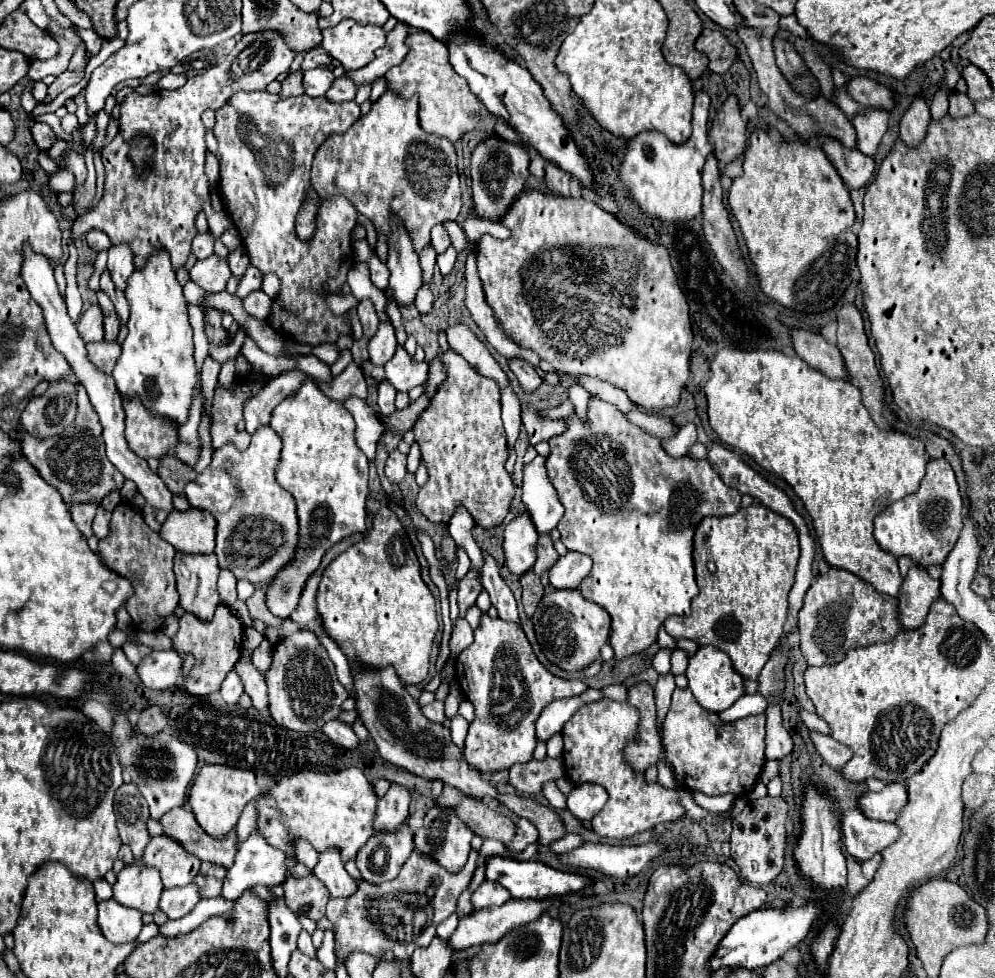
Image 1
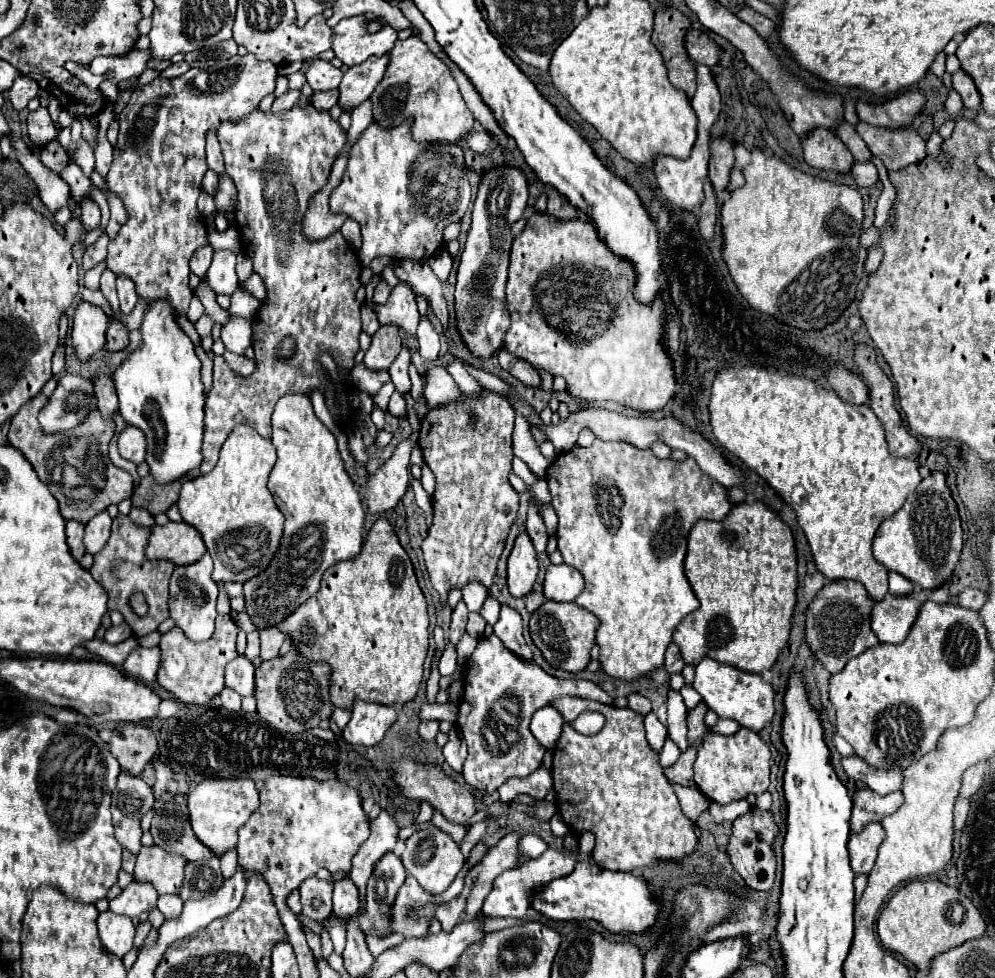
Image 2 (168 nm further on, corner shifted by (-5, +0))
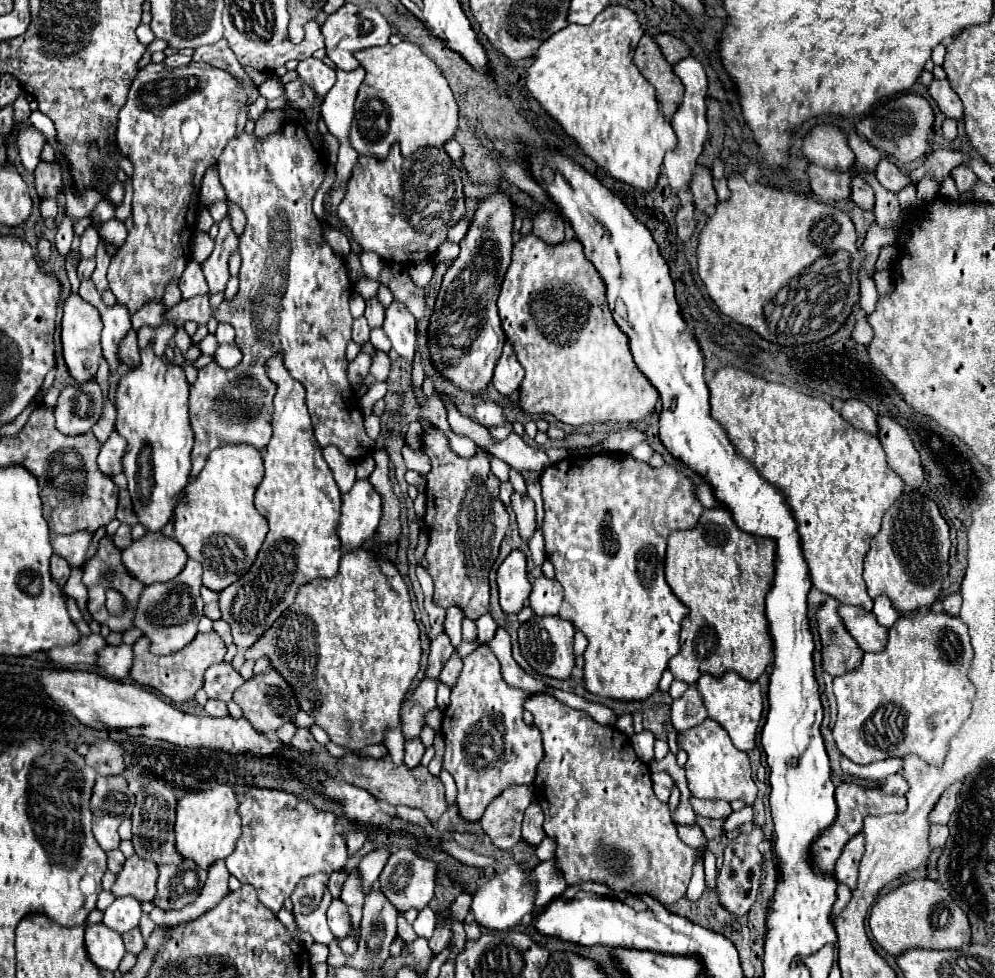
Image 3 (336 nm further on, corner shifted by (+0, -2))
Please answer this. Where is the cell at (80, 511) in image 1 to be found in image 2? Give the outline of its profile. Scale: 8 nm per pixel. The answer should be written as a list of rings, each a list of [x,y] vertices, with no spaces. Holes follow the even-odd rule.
[[[66,521],[66,537],[68,537],[68,547],[72,551],[72,555],[80,561],[86,553],[86,547],[82,543],[82,535],[84,535],[84,523],[78,523],[78,521]]]

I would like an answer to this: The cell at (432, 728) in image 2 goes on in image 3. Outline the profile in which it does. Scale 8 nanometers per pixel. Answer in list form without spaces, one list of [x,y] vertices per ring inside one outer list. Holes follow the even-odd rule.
[[[419,739],[407,741],[407,743],[405,743],[405,759],[403,759],[405,767],[407,767],[407,769],[417,767],[419,761],[421,761],[421,757],[423,757],[423,753],[425,753],[425,747],[421,747],[421,741],[419,741]]]

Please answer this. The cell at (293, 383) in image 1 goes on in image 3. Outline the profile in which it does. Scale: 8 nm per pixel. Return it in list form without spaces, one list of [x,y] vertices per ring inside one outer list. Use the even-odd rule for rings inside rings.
[[[329,445],[323,449],[323,459],[327,461],[329,469],[333,471],[333,477],[341,489],[341,493],[347,493],[355,483],[355,463],[345,459],[335,445]]]

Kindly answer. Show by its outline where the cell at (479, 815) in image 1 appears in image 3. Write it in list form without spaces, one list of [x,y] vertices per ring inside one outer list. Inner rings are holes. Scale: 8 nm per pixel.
[[[349,753],[349,755],[343,755],[337,759],[337,769],[347,783],[369,791],[379,801],[385,801],[389,805],[407,805],[407,807],[421,809],[431,823],[435,823],[447,809],[447,801],[443,795],[445,793],[443,783],[437,777],[433,777],[427,771],[427,767],[423,767],[423,765],[417,765],[413,769],[407,769],[405,765],[393,767],[389,755],[385,755],[381,759],[371,759],[371,757],[361,759],[361,757],[355,757]]]

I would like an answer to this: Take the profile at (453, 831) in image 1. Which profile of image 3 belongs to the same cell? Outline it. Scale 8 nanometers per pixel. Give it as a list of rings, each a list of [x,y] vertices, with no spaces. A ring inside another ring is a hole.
[[[399,849],[391,853],[391,857],[385,863],[383,873],[379,875],[379,889],[385,893],[389,903],[399,911],[405,913],[407,909],[417,909],[421,911],[431,899],[433,899],[433,889],[435,889],[435,865],[427,859],[421,859],[417,853],[411,849]]]

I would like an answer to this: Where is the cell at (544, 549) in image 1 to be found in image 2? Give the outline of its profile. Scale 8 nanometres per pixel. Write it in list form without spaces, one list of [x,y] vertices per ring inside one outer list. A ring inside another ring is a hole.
[[[530,505],[530,511],[528,511],[528,519],[526,519],[526,531],[534,543],[534,549],[540,553],[540,555],[546,555],[546,543],[548,543],[548,531],[538,515],[538,509],[534,505]]]

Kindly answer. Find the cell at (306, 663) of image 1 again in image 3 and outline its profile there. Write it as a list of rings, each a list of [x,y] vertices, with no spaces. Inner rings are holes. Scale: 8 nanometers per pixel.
[[[273,669],[265,671],[263,675],[255,675],[255,677],[251,677],[249,681],[245,681],[245,683],[237,689],[237,693],[233,693],[233,701],[241,707],[243,717],[247,717],[247,719],[251,721],[251,725],[253,725],[259,733],[265,733],[265,735],[277,731],[283,723],[289,721],[289,717],[291,717],[293,713],[299,711],[297,701],[295,701],[295,697],[293,697],[293,689],[291,689],[291,687],[285,683],[285,679],[283,679],[277,671],[273,671]]]

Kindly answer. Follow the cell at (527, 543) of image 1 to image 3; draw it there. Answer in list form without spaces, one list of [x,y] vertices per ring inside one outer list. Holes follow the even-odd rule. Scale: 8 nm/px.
[[[515,549],[509,557],[501,563],[497,571],[497,585],[499,585],[499,605],[505,615],[519,613],[531,593],[531,583],[527,579],[527,559],[525,555]]]

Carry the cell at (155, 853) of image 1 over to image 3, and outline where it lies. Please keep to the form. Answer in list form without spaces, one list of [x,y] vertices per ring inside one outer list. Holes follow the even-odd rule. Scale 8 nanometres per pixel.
[[[137,855],[129,857],[121,869],[121,873],[117,873],[117,879],[111,887],[113,897],[125,897],[131,895],[137,901],[151,901],[157,893],[157,865],[151,861],[145,861]]]

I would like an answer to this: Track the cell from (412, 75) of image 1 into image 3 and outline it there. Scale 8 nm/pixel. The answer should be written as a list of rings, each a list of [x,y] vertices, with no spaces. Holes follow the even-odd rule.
[[[411,41],[399,45],[369,47],[357,51],[365,69],[365,81],[355,101],[349,143],[359,157],[385,159],[391,145],[399,143],[401,155],[409,157],[421,147],[443,147],[457,131],[457,103],[439,67]]]

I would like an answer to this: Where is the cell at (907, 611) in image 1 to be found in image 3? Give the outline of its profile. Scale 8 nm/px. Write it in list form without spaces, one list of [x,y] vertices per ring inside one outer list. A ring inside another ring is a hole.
[[[839,605],[839,617],[845,623],[845,629],[849,629],[849,635],[855,637],[857,645],[863,651],[877,653],[885,647],[887,641],[887,629],[877,625],[873,613],[865,613],[863,609],[857,609],[853,605]]]

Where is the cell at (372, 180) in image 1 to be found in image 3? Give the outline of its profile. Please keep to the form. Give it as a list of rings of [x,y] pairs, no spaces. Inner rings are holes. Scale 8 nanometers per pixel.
[[[393,145],[387,159],[383,161],[359,157],[337,213],[341,221],[351,229],[353,239],[363,249],[377,253],[381,259],[397,261],[401,265],[425,261],[447,239],[449,227],[453,227],[465,215],[461,171],[451,163],[449,155],[443,149],[433,149],[433,157],[401,157],[399,147]]]

